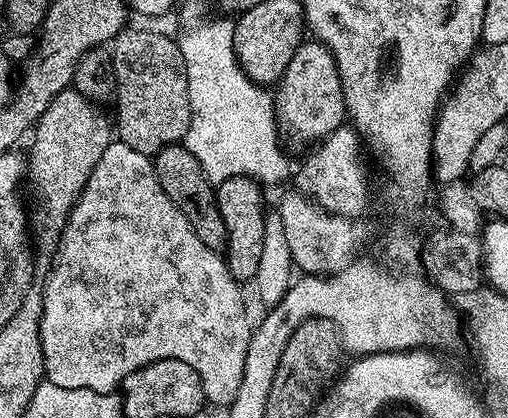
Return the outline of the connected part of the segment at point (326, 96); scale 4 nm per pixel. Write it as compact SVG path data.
M303 41L296 49L296 53L292 53L292 61L288 61L288 69L284 72L282 78L278 80L276 90L272 95L274 101L274 117L278 121L281 138L287 144L295 143L298 147L304 146L305 143L317 145L322 140L328 138L337 127L347 122L346 98L342 92L338 62L334 60L334 54L323 43Z

